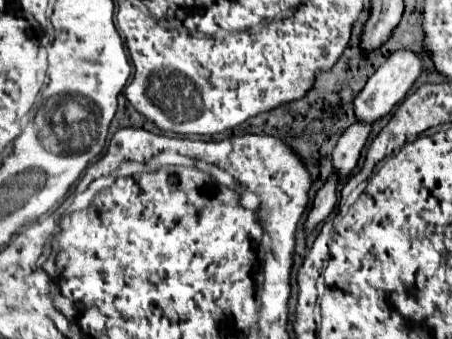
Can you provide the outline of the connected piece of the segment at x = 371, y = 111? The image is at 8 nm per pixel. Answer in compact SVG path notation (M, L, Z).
M396 51L396 53L392 53L392 57L368 79L368 83L364 85L364 89L360 91L360 95L354 99L356 121L376 123L382 117L386 117L394 109L394 105L400 103L406 97L408 89L418 79L420 71L422 71L422 61L412 51Z

